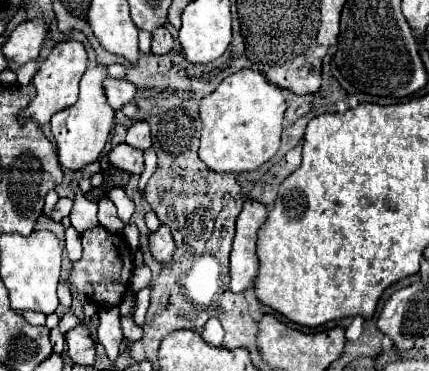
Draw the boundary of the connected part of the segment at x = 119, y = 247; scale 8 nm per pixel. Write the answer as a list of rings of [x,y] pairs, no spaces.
[[[96,225],[82,233],[82,247],[84,247],[82,259],[72,263],[70,269],[70,279],[68,279],[70,285],[88,301],[92,301],[98,309],[118,307],[128,291],[128,283],[134,271],[134,259],[130,247],[126,245],[122,235],[116,235],[104,229],[102,225]]]

